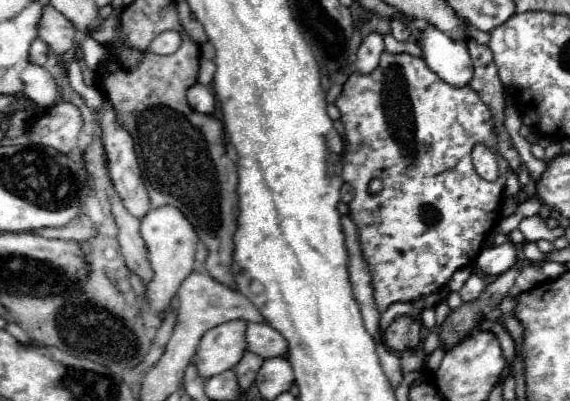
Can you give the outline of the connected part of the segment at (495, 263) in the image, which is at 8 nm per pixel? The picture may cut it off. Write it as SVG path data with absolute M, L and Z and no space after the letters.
M507 240L497 248L483 248L475 264L485 276L499 276L515 264L515 246Z

